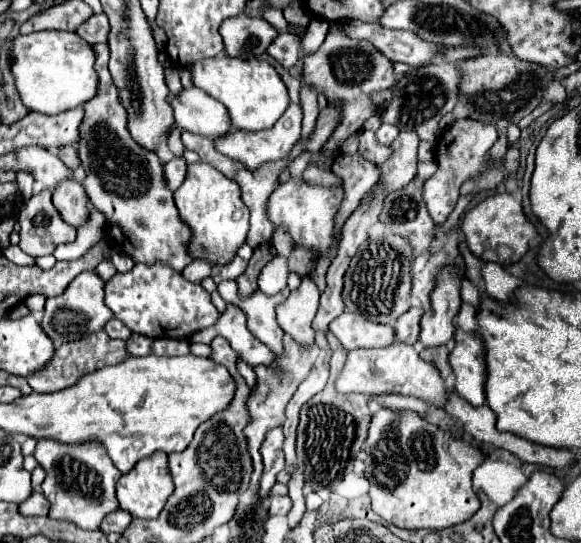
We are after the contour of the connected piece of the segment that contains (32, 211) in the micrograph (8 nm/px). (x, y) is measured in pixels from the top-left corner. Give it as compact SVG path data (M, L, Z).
M51 190L33 194L19 212L21 250L29 256L53 254L57 244L73 242L75 228L67 226L51 202Z

